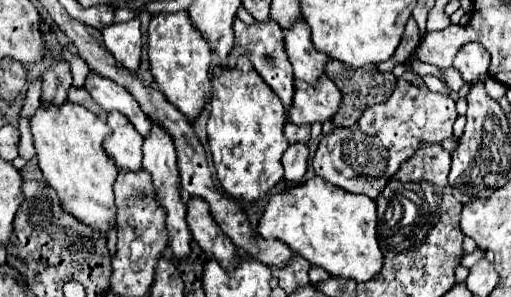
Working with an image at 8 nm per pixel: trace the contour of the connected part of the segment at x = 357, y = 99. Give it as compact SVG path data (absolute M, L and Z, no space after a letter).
M330 59L328 67L324 67L324 73L342 91L340 111L332 117L334 127L350 127L352 123L356 123L356 119L362 117L364 109L368 109L370 105L376 105L376 103L384 103L392 95L392 91L396 87L396 77L392 73L380 73L376 67L350 67L346 63Z

